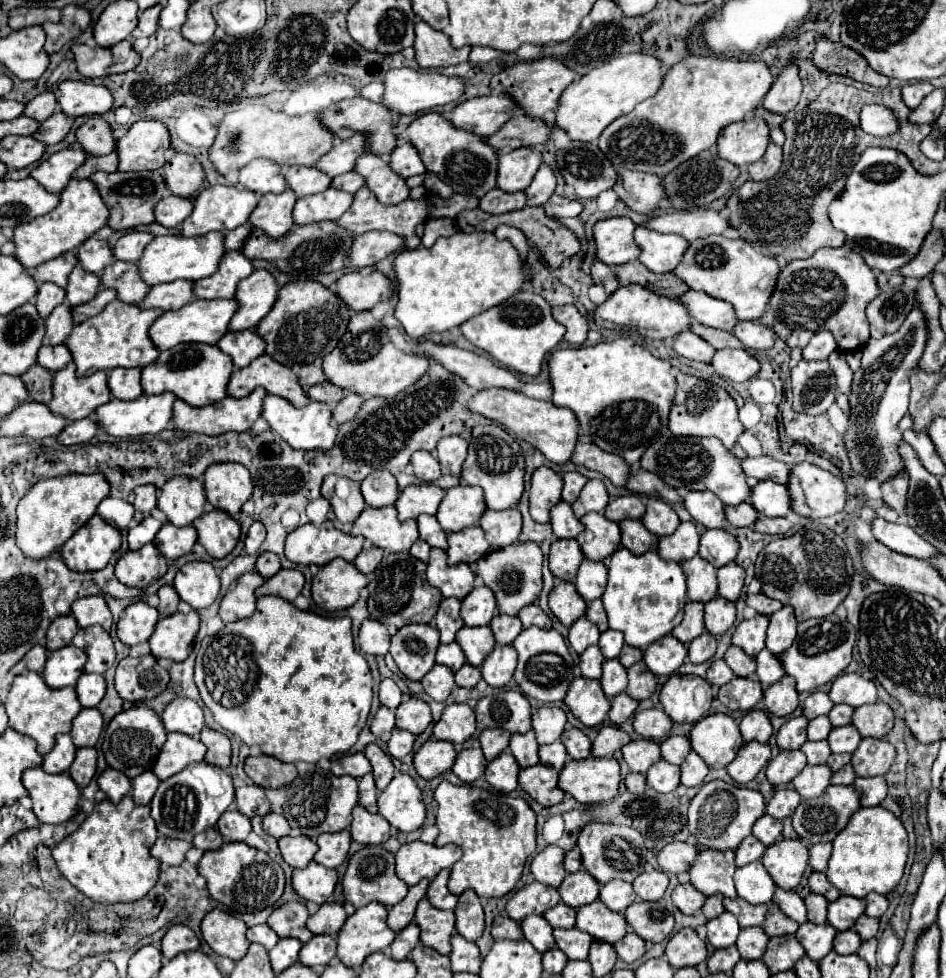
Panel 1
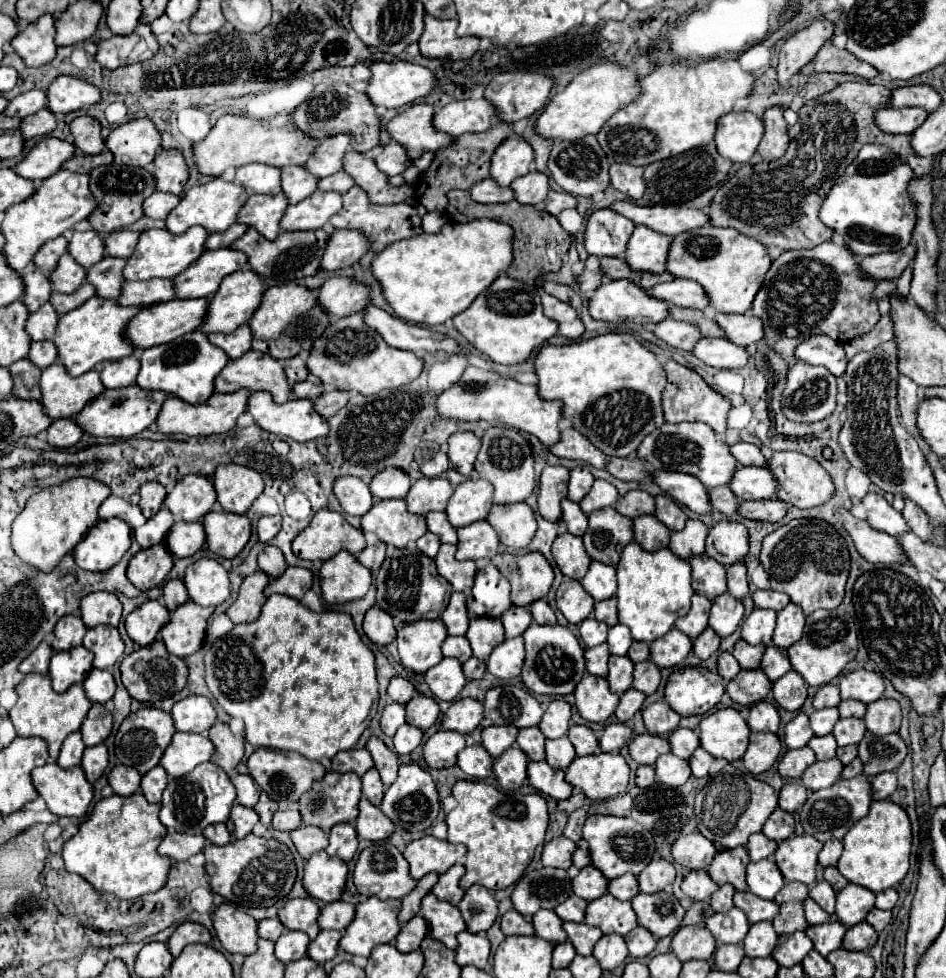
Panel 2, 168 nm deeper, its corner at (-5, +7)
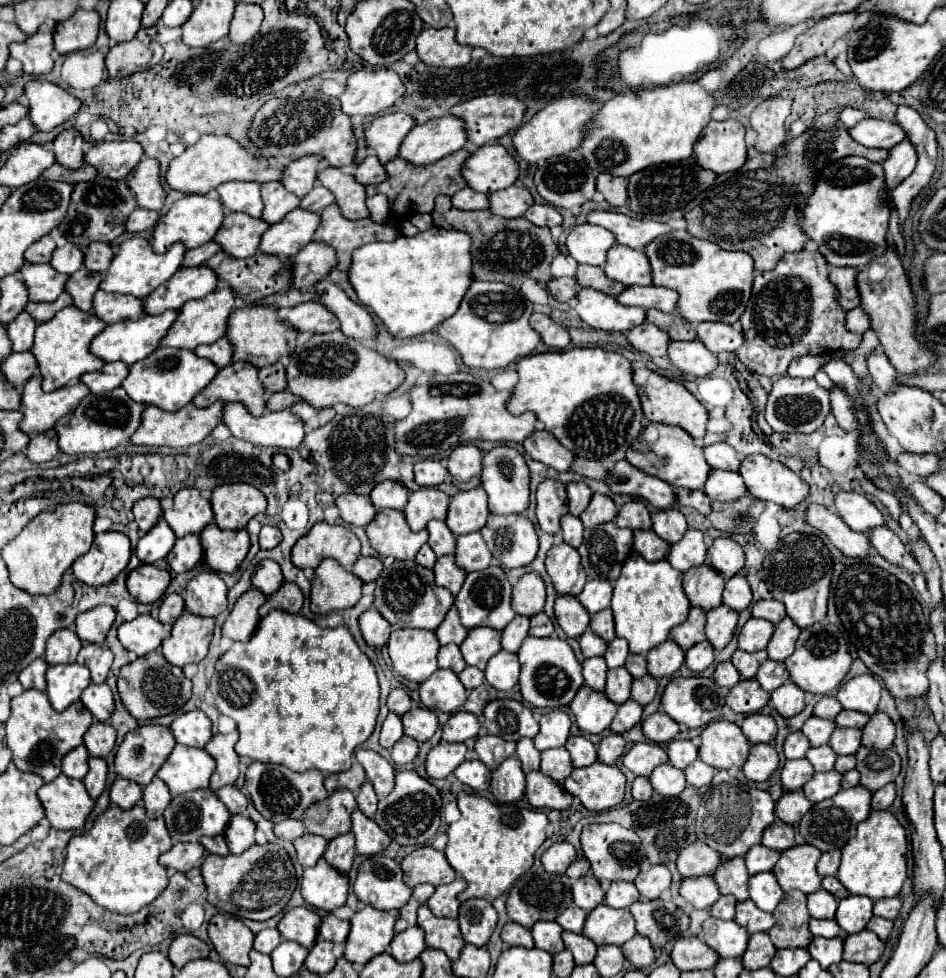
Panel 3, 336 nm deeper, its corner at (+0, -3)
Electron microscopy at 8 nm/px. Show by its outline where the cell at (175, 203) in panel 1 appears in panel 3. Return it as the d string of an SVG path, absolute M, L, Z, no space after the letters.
M138 208L134 210L134 214L130 214L128 222L126 222L126 232L144 232L144 230L152 230L156 226L160 218L160 212L154 210L146 210L146 208Z

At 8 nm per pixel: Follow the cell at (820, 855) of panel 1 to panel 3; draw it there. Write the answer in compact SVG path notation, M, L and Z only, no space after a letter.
M840 850L824 852L818 860L818 874L820 876L834 876L840 868Z

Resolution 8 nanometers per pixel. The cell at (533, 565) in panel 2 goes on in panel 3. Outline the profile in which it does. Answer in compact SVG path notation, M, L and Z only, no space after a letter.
M526 572L512 588L512 608L520 616L534 616L542 612L546 600L546 586L538 572Z

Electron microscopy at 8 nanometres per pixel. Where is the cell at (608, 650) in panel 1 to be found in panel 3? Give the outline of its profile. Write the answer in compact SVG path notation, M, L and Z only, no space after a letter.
M614 638L608 644L608 650L604 654L604 658L608 662L608 668L620 668L620 666L624 666L626 656L628 656L628 642L624 638Z

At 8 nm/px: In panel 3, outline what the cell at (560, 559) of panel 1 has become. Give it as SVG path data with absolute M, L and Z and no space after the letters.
M570 544L552 546L546 554L546 570L558 594L578 596L586 584L580 554Z

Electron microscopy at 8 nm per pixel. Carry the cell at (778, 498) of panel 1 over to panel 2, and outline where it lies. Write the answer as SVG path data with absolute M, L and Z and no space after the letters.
M739 466L729 482L729 488L739 500L767 500L775 498L777 482L767 468Z

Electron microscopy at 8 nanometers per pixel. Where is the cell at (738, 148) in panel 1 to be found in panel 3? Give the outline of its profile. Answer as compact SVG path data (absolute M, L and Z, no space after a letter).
M722 120L722 122L710 122L700 140L694 144L694 156L702 168L714 170L716 174L726 174L726 172L736 172L744 166L746 162L746 142L744 142L746 128L738 120Z

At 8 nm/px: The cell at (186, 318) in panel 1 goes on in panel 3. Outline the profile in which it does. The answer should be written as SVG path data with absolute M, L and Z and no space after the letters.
M168 310L160 316L142 316L140 320L126 320L126 322L118 322L118 324L112 324L108 326L100 336L94 338L94 342L90 344L90 350L92 354L96 354L98 358L102 358L104 362L114 362L114 360L122 360L126 364L134 364L142 358L148 358L162 342L162 338L168 334L170 326L174 324L174 320L178 318L178 312L176 310Z

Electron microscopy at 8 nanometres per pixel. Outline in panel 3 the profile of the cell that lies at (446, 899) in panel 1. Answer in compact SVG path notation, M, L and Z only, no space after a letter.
M456 878L454 882L446 884L446 886L438 886L436 892L432 894L432 898L428 900L430 910L436 916L446 916L446 918L456 918L458 916L458 894L466 888L466 882L462 878Z

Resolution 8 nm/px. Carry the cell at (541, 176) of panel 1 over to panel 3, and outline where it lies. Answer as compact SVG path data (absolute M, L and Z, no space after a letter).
M508 186L490 194L490 212L502 218L520 218L534 204L534 198L524 186Z

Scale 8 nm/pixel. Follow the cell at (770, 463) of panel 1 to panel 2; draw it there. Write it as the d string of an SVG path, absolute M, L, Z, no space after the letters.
M737 442L733 446L729 446L729 452L733 454L733 458L741 464L741 466L765 466L767 458L761 452L759 446L755 444L747 444L747 442Z

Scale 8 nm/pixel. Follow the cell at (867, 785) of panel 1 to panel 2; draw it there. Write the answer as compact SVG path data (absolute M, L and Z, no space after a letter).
M883 772L879 776L873 776L871 784L873 784L873 800L885 800L895 792L897 776L895 772Z

